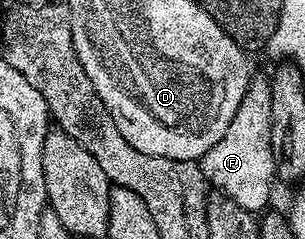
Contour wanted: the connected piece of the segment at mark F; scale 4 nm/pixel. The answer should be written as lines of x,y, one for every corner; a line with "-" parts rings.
255,74
251,78
244,101
240,101
240,109
236,109
236,117
232,117
232,125
228,125
224,137
220,137
220,141
216,141
216,145
202,155
200,166
207,184
215,192
232,197
236,205
255,213
265,212
271,206
270,190
276,184
276,164
272,153
272,89
265,74

